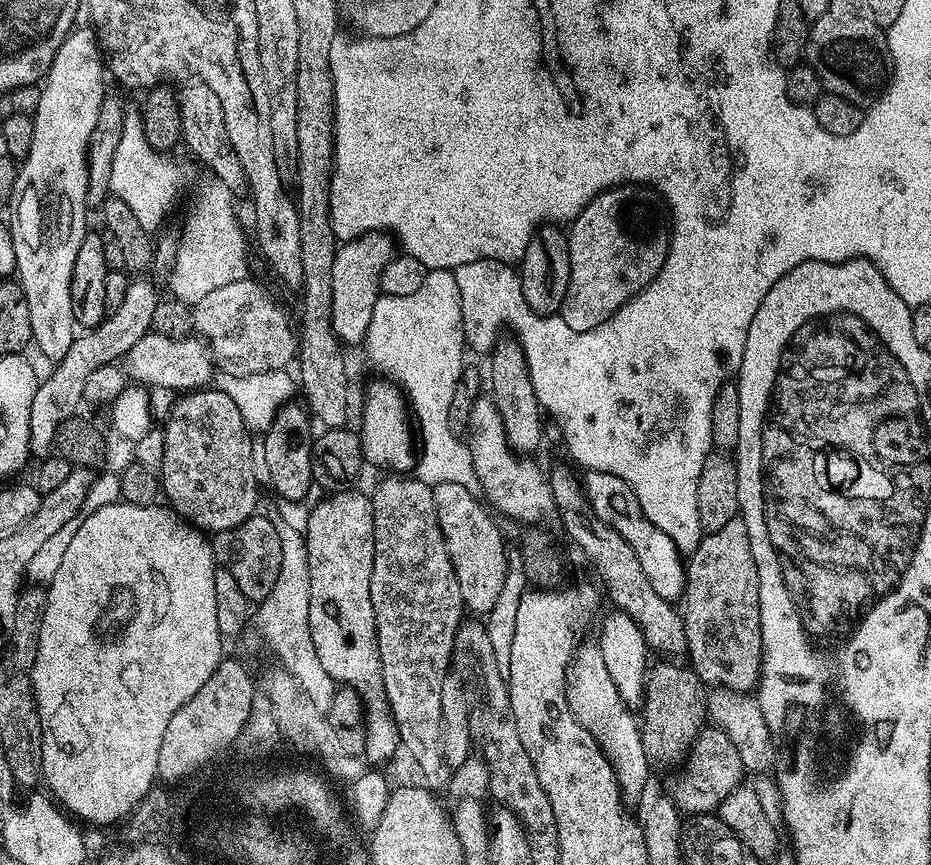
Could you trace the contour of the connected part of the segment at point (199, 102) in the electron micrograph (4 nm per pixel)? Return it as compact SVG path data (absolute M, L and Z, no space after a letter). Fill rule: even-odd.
M192 78L181 92L178 92L179 108L181 112L182 144L189 148L206 167L211 175L220 180L232 191L233 197L245 195L248 183L244 177L242 166L232 152L232 147L226 134L226 118L222 118L222 102L218 102L218 94L210 90L202 81Z

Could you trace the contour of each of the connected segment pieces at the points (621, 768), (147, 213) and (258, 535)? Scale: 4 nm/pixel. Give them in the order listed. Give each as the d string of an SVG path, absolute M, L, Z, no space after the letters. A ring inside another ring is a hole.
M596 642L581 643L566 666L566 702L578 721L598 742L616 775L623 799L639 801L645 795L650 765L642 746L640 725L633 709L624 704L617 686L606 670L602 650Z
M125 111L122 122L121 141L114 153L111 167L111 195L122 198L130 210L138 217L138 222L149 230L155 230L164 220L164 215L172 208L176 195L180 192L180 183L184 180L184 172L171 160L171 155L152 148L143 133L143 122L139 111Z
M254 514L230 530L217 532L210 540L217 565L234 574L234 582L238 582L242 594L246 594L250 602L268 597L270 590L274 590L274 582L278 582L278 570L282 566L282 542L278 538L276 520L260 515Z

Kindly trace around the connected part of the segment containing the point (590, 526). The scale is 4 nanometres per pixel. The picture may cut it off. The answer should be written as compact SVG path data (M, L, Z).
M560 464L553 472L547 473L547 478L556 503L558 520L564 523L565 534L584 551L585 558L596 567L601 580L599 583L606 589L607 599L609 596L619 611L634 620L653 653L661 652L664 655L661 657L664 658L683 657L688 650L683 615L675 603L660 598L650 586L635 550L627 544L625 538L622 538L622 534L608 525L594 522L581 477L579 475L576 477L566 465Z

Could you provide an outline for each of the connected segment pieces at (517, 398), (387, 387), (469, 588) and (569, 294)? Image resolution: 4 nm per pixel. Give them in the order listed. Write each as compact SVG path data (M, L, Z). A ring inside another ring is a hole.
M500 338L490 353L492 365L486 368L486 376L492 379L490 395L496 408L502 414L506 438L513 449L520 454L532 454L540 444L540 416L542 409L530 382L530 370L526 366L524 351L516 338Z
M384 380L370 385L362 406L362 420L358 425L360 448L367 465L374 465L394 474L408 474L415 469L417 451L414 434L408 423L408 408L397 385Z
M442 482L432 485L432 493L438 514L438 526L442 530L442 538L446 542L454 574L458 578L458 590L464 599L465 609L472 614L488 612L499 602L500 595L504 592L504 583L508 580L508 552L504 549L504 536L500 533L499 526L492 521L493 513L481 503L477 493L466 490L466 486L458 486L458 482Z
M621 184L618 188L608 188L606 191L598 193L597 196L595 196L594 199L576 215L576 219L571 221L566 235L568 238L568 249L570 250L570 282L568 283L568 289L566 290L564 304L560 307L558 314L573 330L595 332L603 326L603 324L605 324L605 322L607 322L627 300L634 298L642 289L647 287L647 285L656 278L657 273L660 272L668 257L670 213L667 207L664 207L662 198L655 189L642 184Z

